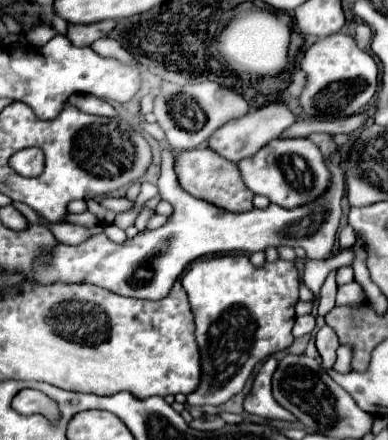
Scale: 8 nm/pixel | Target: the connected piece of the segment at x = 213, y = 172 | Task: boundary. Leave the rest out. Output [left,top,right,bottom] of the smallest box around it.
[175,147,253,213]

